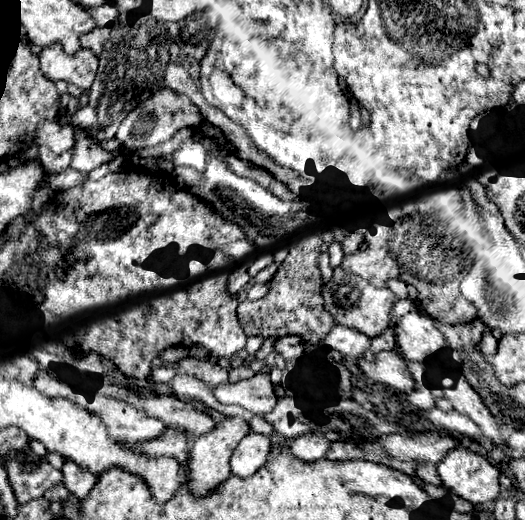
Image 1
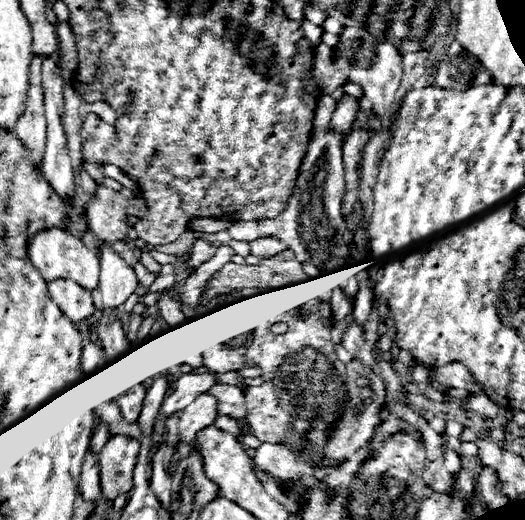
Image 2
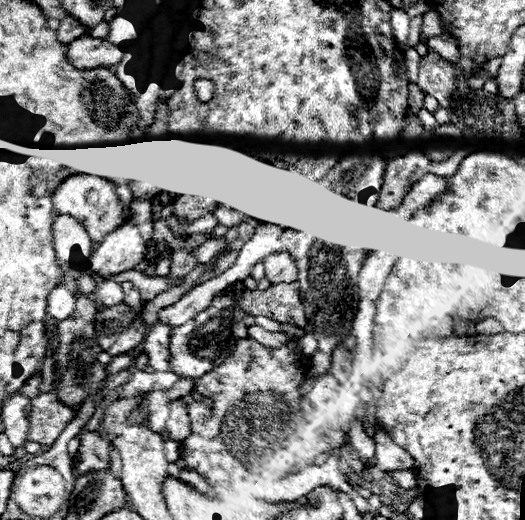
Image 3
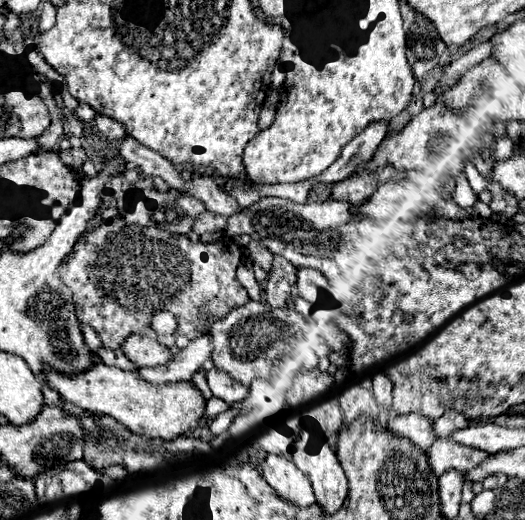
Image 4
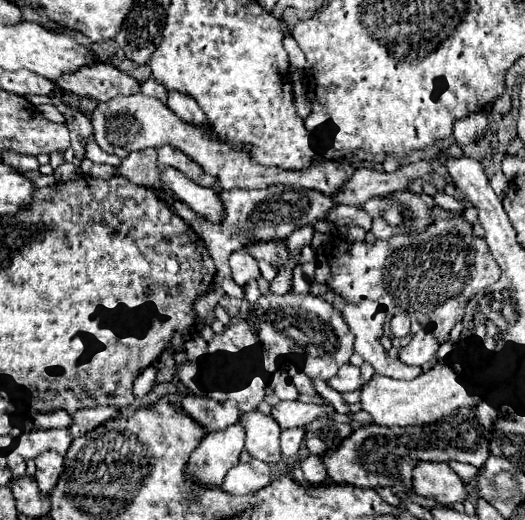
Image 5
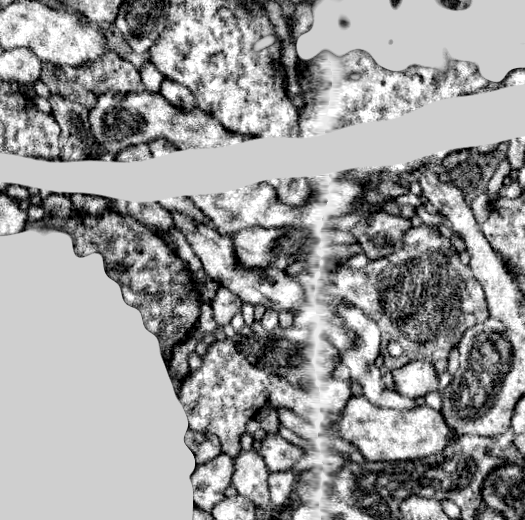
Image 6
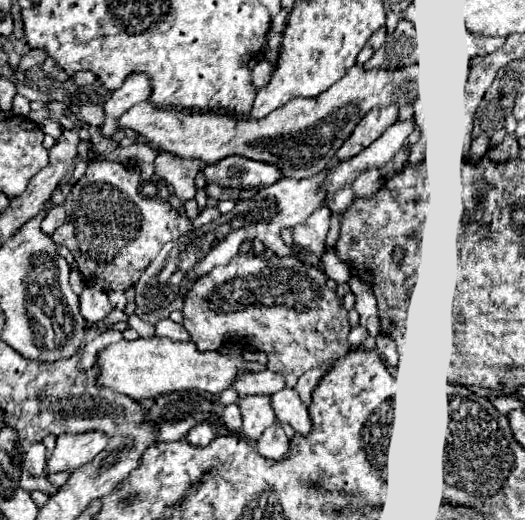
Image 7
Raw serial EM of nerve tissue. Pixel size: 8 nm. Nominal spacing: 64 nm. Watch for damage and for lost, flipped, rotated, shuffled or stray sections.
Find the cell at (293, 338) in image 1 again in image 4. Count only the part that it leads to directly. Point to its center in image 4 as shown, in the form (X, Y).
(220, 384)

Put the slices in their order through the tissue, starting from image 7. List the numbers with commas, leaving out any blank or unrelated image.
7, 6, 5, 4, 3, 2, 1

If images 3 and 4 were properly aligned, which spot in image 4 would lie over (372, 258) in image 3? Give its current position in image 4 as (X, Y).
(322, 196)

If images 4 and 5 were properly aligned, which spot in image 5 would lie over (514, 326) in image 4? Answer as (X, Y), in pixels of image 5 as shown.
(28, 318)

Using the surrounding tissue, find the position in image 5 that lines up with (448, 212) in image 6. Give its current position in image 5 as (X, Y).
(466, 189)

